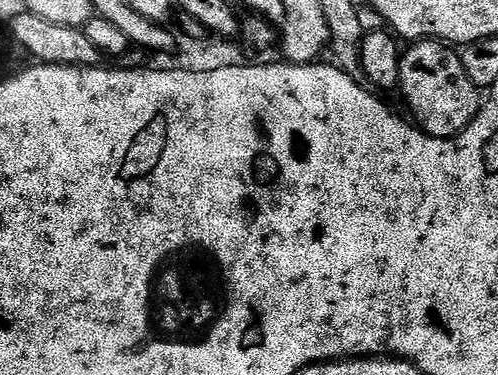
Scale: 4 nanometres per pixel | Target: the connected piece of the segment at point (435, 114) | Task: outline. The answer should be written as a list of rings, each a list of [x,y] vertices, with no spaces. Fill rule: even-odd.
[[[421,40],[399,57],[399,86],[418,127],[428,136],[450,140],[460,136],[481,107],[481,89],[469,82],[459,52],[437,40]]]

